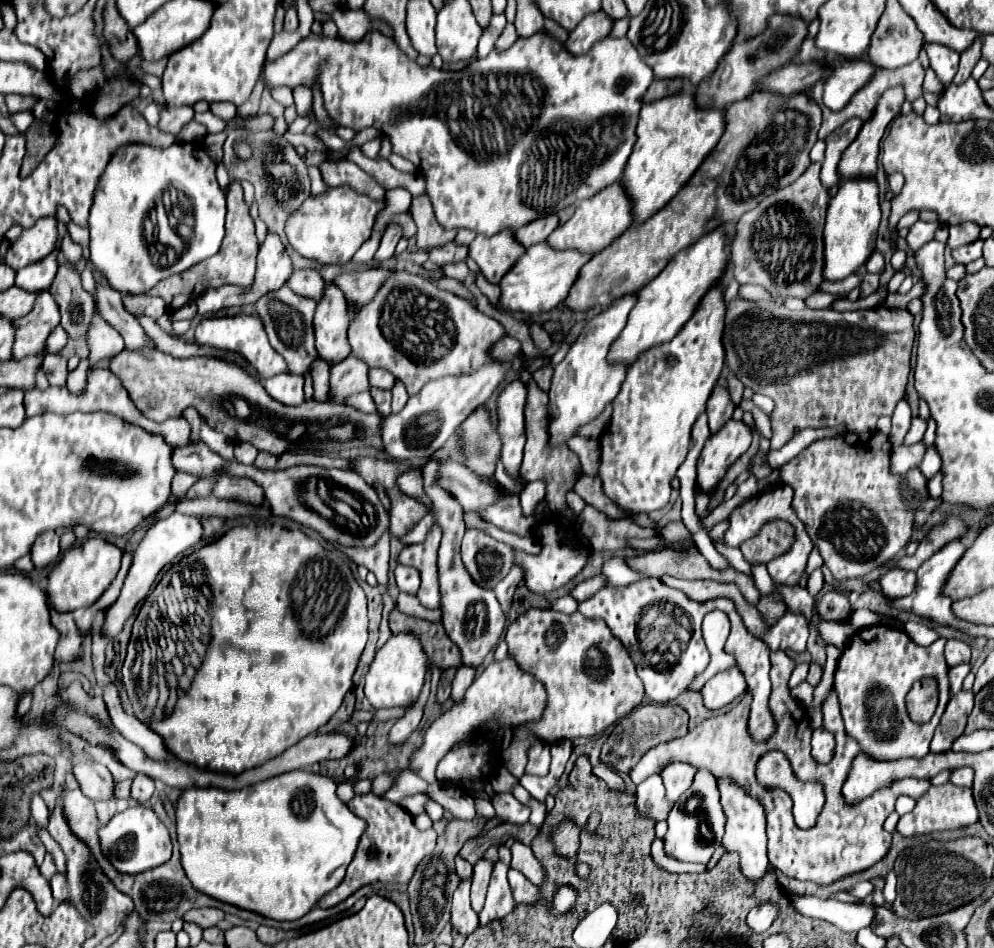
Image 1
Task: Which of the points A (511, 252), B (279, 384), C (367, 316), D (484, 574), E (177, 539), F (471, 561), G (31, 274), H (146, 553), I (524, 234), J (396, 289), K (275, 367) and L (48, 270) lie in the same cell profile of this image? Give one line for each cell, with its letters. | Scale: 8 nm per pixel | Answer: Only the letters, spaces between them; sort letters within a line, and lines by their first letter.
A
B
C J
D F
E H
G L
I
K

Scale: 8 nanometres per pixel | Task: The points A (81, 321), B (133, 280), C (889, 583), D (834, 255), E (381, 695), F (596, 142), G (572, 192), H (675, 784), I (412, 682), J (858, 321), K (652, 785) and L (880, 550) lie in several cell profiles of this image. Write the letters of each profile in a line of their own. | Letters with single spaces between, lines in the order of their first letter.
A
B
C
D
E I
F G
H
J
K
L

